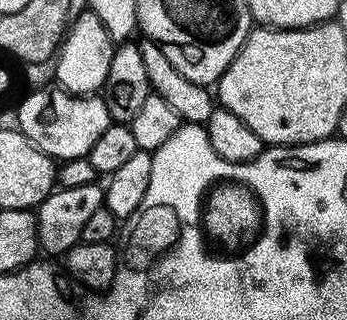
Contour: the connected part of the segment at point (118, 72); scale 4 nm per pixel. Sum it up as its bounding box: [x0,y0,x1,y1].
[105,43,185,155]

